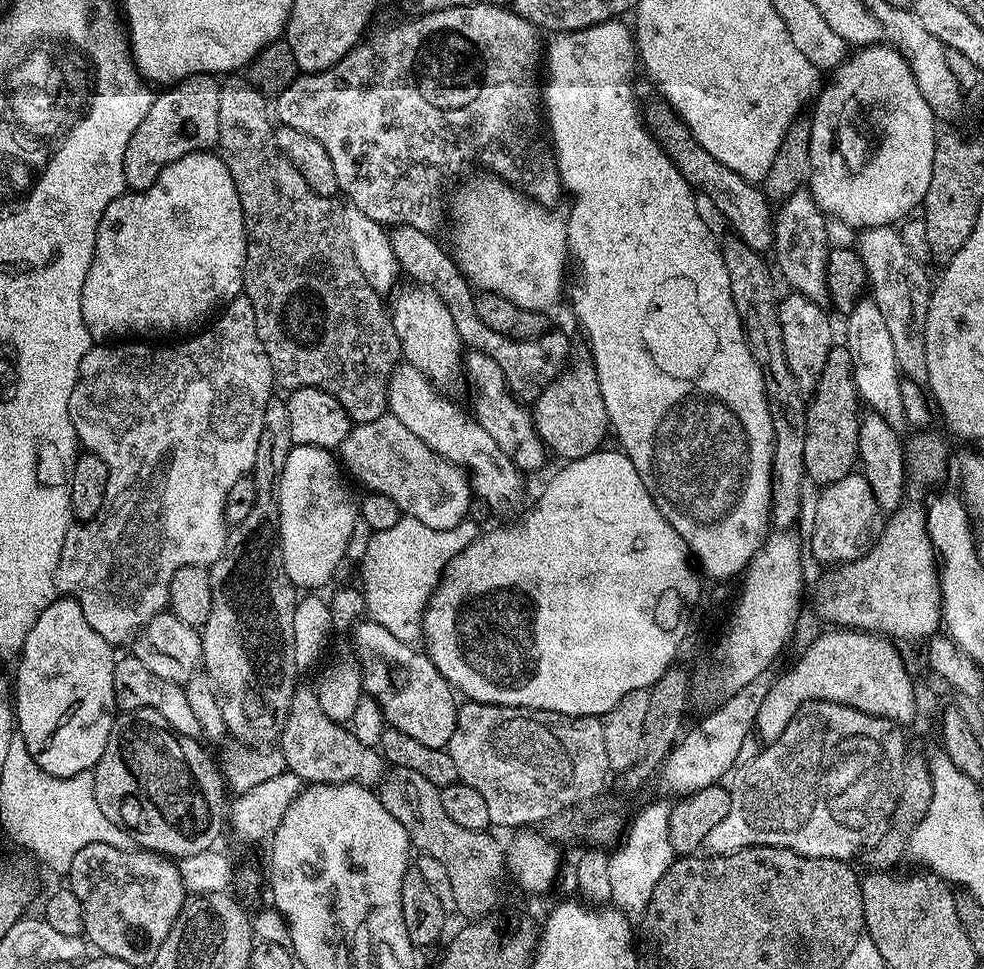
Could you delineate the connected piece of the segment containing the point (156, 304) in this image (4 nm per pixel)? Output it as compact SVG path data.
M205 150L203 152L191 152L182 158L178 158L178 162L170 162L170 166L166 166L166 170L162 170L162 174L156 179L156 182L150 185L145 192L125 191L123 196L120 196L114 202L110 202L110 206L106 206L106 210L102 214L102 222L98 226L98 238L94 246L94 258L90 270L86 274L86 282L82 286L82 318L84 325L88 328L88 333L91 334L93 341L108 342L113 338L152 338L148 336L164 336L167 332L184 332L180 334L192 334L197 330L205 327L206 321L213 314L219 313L235 296L241 295L244 291L244 263L246 262L246 246L248 245L248 235L244 229L244 215L242 214L242 202L238 202L238 190L234 186L234 178L230 178L230 170L225 166L223 160L215 151Z

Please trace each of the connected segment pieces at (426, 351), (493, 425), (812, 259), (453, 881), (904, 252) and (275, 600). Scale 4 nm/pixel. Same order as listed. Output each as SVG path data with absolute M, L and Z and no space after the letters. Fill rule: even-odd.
M401 287L395 293L396 301L390 304L392 325L398 334L403 359L414 365L429 380L436 382L439 381L439 376L446 375L461 361L462 341L454 326L454 318L450 318L450 310L446 310L446 305L442 298L438 298L438 294L434 294L434 290L429 288L408 287L412 288Z
M472 350L463 357L462 368L463 366L465 374L468 375L468 388L472 391L470 412L476 417L482 430L486 430L486 434L490 434L494 442L498 442L498 450L502 450L502 454L506 454L521 473L528 474L535 468L542 467L546 449L544 443L540 441L539 434L536 433L532 413L508 391L498 362L494 362L494 358L490 358L484 352Z
M799 190L784 199L784 201L775 209L774 212L774 253L776 252L776 264L775 267L778 269L780 267L780 272L784 275L784 280L789 284L791 291L793 293L810 298L816 304L821 306L827 305L829 303L828 298L828 287L826 286L826 274L828 273L828 253L830 251L830 243L828 244L828 224L829 221L826 219L825 213L820 211L820 208L816 205L816 199L812 196L811 191Z
M398 768L391 771L379 785L378 795L382 806L386 806L386 810L394 814L394 818L398 818L398 822L402 822L402 830L406 830L409 845L417 853L442 862L446 875L450 877L450 886L454 889L454 902L459 915L468 916L464 918L484 918L499 909L496 907L500 904L500 891L504 888L506 856L504 860L504 848L491 836L491 831L465 830L462 826L458 826L458 822L452 821L446 815L446 810L442 806L440 789L434 786L434 782L426 782L422 774L414 774L414 770Z
M885 226L882 228L866 228L863 229L859 233L860 236L854 241L854 247L856 253L860 256L860 261L862 262L862 266L864 267L864 274L866 277L867 287L870 289L871 299L875 300L876 305L878 306L878 310L882 310L882 318L886 318L886 326L890 330L890 339L894 341L894 358L898 362L898 366L900 367L901 373L909 380L915 380L917 382L927 381L928 378L928 367L926 366L926 314L930 310L930 298L932 297L932 290L934 287L933 277L928 277L928 272L923 268L922 265L919 264L918 261L912 257L912 252L908 249L908 244L903 240L902 237L896 233L897 229L892 226Z
M273 398L268 401L262 438L258 438L258 454L250 473L256 497L250 515L228 533L224 553L211 565L208 577L212 591L210 618L205 622L200 641L204 658L203 671L208 671L222 718L228 727L231 739L241 740L252 748L263 744L275 745L280 739L285 724L288 723L290 706L298 687L296 675L298 669L294 662L294 610L298 599L298 589L286 574L284 559L280 553L280 502L278 499L278 482L286 466L286 458L294 447L290 438L290 414L283 399Z

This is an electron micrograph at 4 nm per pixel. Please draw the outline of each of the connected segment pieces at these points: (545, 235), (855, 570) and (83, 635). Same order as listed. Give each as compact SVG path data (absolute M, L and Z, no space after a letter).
M499 189L494 194L496 209L484 224L484 248L476 248L472 261L466 266L466 275L477 289L496 292L502 298L510 298L518 306L535 312L548 312L560 300L564 288L564 263L570 260L568 251L568 225L565 217L547 216L540 208L524 205L524 200L515 200L512 192Z
M898 510L887 517L888 525L868 553L860 560L837 567L832 576L832 589L818 604L818 612L829 625L839 626L844 630L863 630L871 634L885 634L887 637L905 636L908 640L916 640L919 636L931 638L937 635L942 624L940 606L940 573L936 549L928 536L927 523L908 524L908 516L904 510Z
M57 598L34 622L34 630L26 634L24 648L20 651L14 676L14 724L18 735L26 742L30 758L47 776L68 780L83 772L92 772L106 750L106 742L112 733L114 717L118 709L114 692L114 666L117 657L112 656L113 645L107 644L86 622L82 606L71 598Z

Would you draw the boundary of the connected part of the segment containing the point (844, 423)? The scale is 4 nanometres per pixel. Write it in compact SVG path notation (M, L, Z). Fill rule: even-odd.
M834 346L830 354L826 354L826 366L822 366L822 374L818 378L814 391L806 404L806 454L804 455L804 474L816 486L833 484L838 478L846 478L857 467L858 434L862 419L862 401L856 391L854 382L854 366L847 346Z

